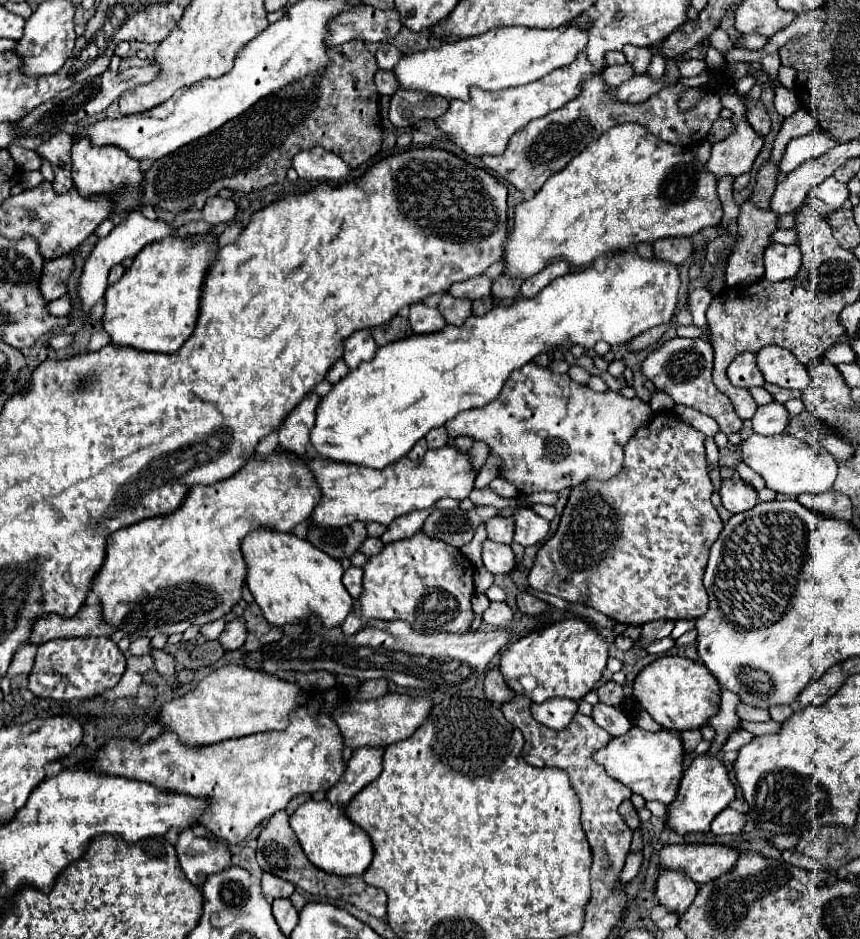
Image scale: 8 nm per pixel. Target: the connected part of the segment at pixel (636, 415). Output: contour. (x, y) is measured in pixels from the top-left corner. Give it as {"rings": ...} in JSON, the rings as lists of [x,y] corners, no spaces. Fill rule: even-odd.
{"rings":[[[531,361],[519,371],[513,371],[513,375],[507,379],[503,391],[495,401],[491,401],[485,407],[459,413],[455,419],[445,423],[445,427],[451,437],[469,435],[477,441],[487,443],[491,447],[491,453],[503,459],[501,475],[515,483],[519,493],[537,493],[571,489],[591,477],[613,477],[623,463],[623,445],[639,427],[649,423],[651,415],[651,407],[639,397],[627,399],[611,389],[607,389],[605,393],[595,393],[587,385],[571,381],[569,375],[551,373],[549,369],[541,369]]]}

